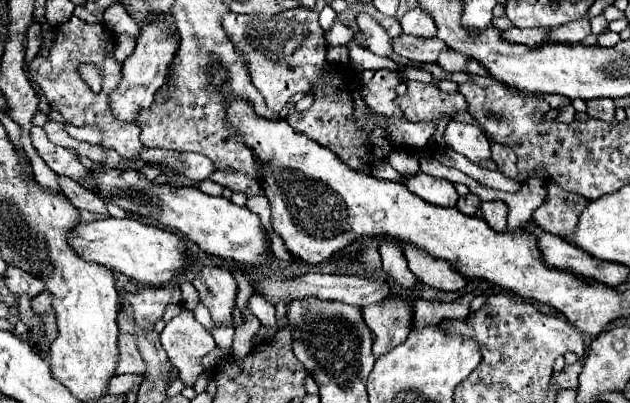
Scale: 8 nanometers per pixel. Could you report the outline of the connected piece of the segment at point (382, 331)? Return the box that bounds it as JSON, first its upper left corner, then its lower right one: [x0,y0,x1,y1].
[362,300,412,354]

